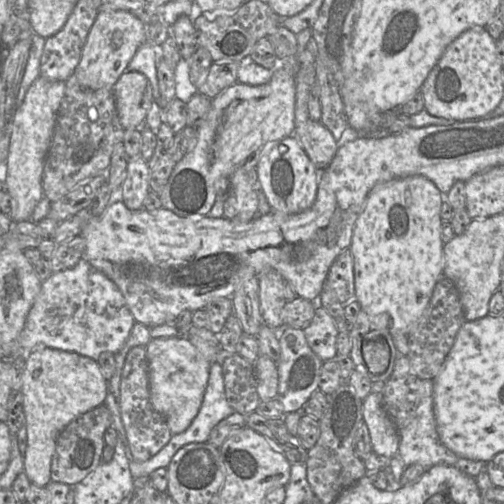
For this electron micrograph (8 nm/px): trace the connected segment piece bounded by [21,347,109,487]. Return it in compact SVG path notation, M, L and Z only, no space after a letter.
M36 347L26 353L26 367L23 375L23 408L27 428L27 448L24 457L24 472L29 481L39 487L45 487L51 481L51 463L56 441L66 426L79 416L105 403L109 391L109 381L102 373L97 361L63 350L48 347Z

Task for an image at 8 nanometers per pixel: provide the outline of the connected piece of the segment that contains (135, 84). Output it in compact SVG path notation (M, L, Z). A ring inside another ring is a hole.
M125 71L113 88L122 127L141 130L154 101L149 80L140 72Z

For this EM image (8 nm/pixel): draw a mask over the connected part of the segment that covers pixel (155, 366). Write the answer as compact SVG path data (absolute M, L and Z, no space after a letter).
M181 337L151 339L146 346L146 357L152 406L165 419L172 435L182 433L199 412L211 363Z

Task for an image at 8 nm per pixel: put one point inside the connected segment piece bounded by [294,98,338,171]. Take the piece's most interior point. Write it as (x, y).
(317, 141)

